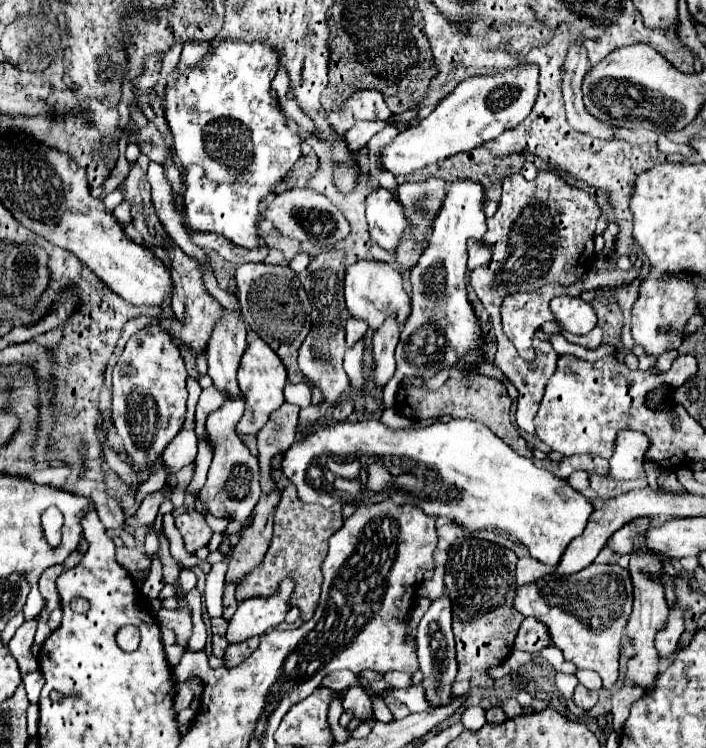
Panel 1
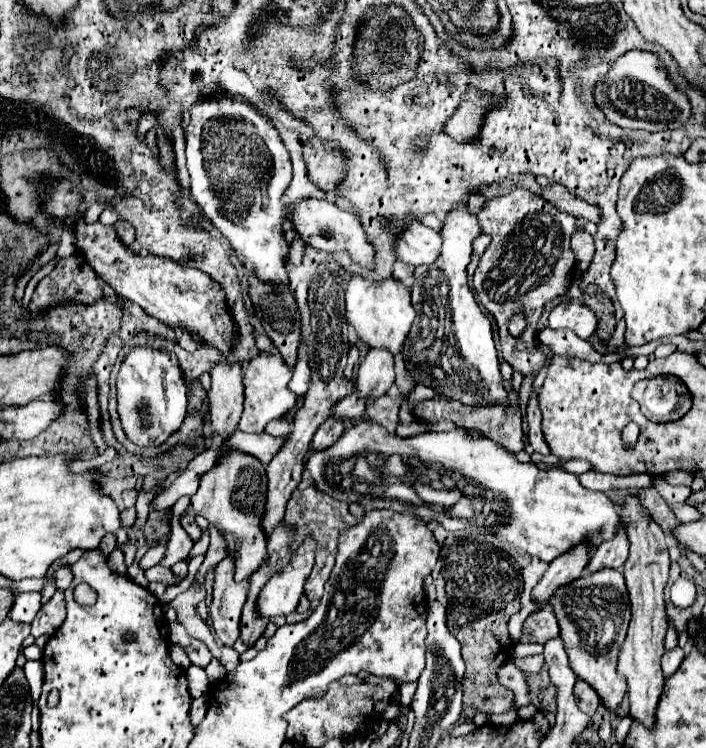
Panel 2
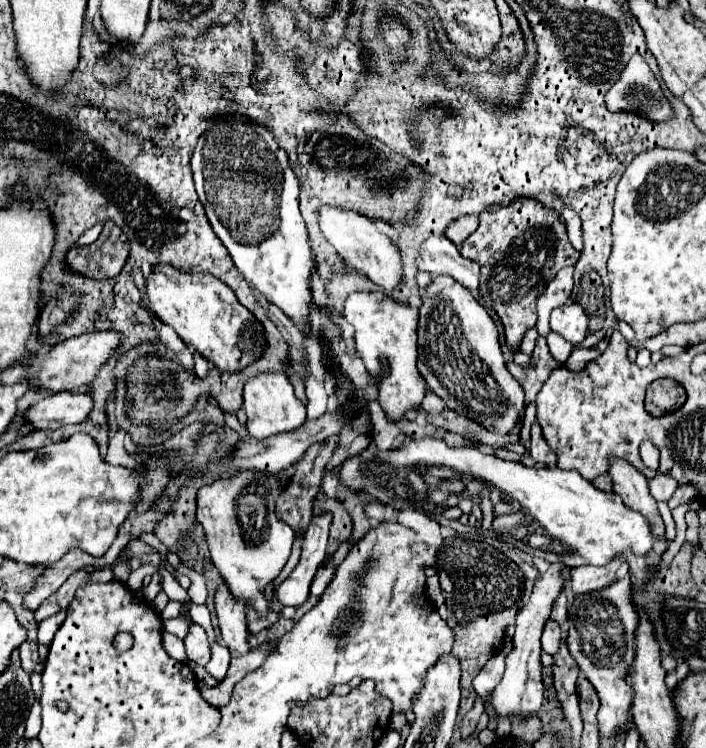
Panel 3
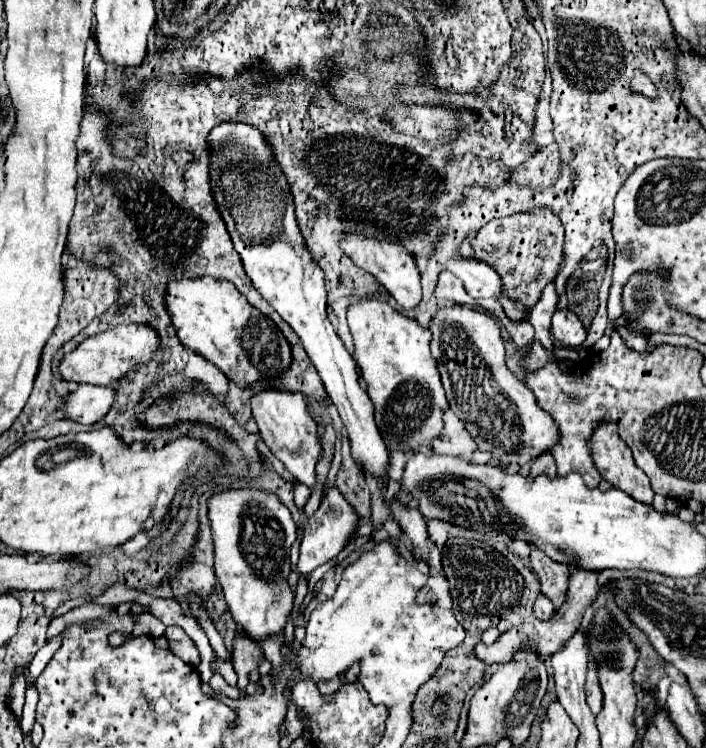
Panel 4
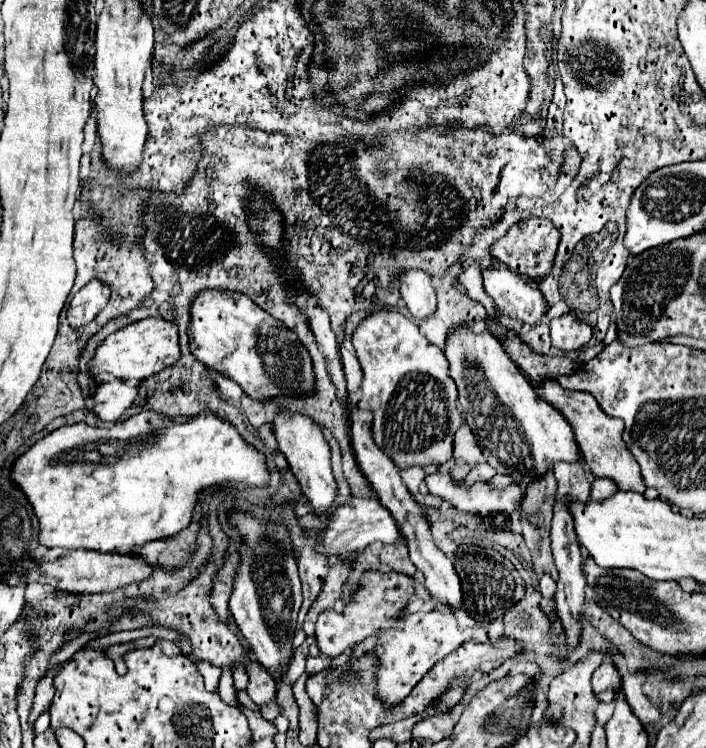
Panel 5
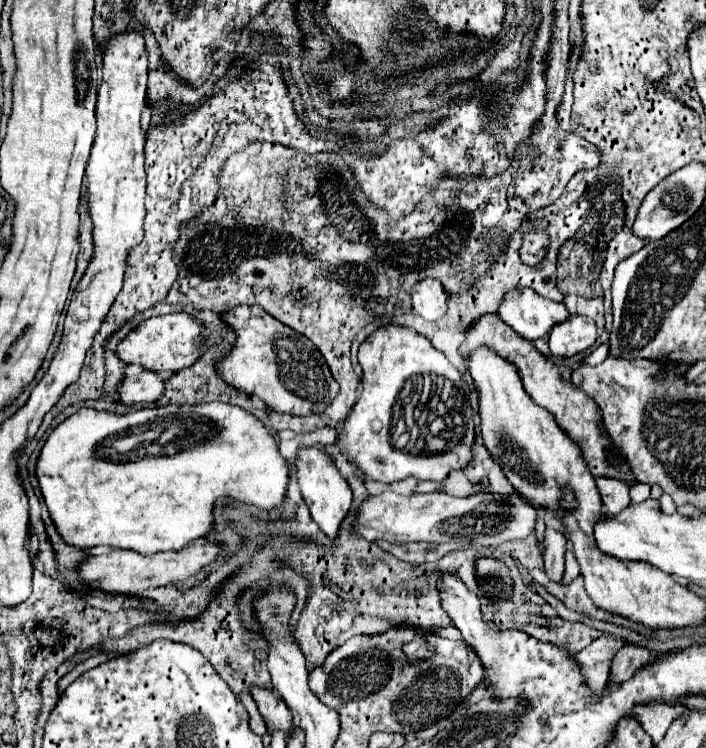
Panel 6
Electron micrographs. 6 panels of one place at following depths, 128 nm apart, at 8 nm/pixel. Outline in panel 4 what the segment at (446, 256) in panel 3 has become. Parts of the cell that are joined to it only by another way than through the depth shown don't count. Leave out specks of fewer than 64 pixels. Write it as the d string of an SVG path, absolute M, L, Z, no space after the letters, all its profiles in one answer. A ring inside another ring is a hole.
M450 260L446 268L464 282L472 298L502 298L500 274L482 260Z

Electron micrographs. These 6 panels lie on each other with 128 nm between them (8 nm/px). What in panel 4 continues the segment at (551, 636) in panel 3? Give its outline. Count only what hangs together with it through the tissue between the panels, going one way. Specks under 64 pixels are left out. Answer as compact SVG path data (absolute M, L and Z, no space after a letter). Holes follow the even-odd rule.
M540 592L534 602L534 616L540 620L548 620L548 616L552 616L552 612L554 612L554 604L548 600L548 596L544 596Z

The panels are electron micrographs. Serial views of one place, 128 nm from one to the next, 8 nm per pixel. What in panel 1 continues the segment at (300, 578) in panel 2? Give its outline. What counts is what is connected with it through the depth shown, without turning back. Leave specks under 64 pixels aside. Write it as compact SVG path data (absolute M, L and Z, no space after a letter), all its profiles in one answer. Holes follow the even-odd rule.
M286 576L274 594L242 600L230 620L226 640L232 644L244 642L252 636L262 636L266 630L284 622L290 610L290 598L294 594L294 588L296 580L292 576Z

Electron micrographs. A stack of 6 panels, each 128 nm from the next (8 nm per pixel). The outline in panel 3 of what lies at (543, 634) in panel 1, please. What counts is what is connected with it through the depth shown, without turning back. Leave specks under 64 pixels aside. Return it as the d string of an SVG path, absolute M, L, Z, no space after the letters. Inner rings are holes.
M562 590L560 596L556 598L556 602L552 604L552 614L550 614L552 620L556 620L560 626L564 626L564 622L568 620L568 598L566 598L566 592Z

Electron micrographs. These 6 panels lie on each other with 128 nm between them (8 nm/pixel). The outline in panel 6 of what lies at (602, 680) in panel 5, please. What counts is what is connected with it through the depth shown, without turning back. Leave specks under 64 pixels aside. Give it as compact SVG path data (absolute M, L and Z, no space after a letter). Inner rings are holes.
M626 644L618 652L618 656L612 664L610 680L628 680L628 676L632 676L632 672L636 672L636 668L650 662L650 658L652 658L652 650L636 646L636 644Z

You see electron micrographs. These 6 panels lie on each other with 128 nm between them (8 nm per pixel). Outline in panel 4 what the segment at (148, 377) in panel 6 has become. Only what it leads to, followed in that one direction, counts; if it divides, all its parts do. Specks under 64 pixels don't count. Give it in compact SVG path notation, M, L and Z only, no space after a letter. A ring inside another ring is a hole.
M80 384L74 392L70 392L68 400L64 402L64 410L68 412L66 418L92 426L110 412L114 400L116 400L114 388Z

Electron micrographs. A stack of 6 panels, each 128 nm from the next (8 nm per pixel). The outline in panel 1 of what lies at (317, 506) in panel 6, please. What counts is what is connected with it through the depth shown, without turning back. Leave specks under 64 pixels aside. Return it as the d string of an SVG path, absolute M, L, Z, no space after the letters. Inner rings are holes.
M260 338L252 340L244 352L244 358L240 362L240 372L238 372L238 384L246 398L246 412L236 426L238 434L258 434L262 430L262 426L270 420L270 414L286 402L282 394L286 380L288 380L286 368L282 360L276 356L276 352L272 352L272 348L264 344L264 340Z

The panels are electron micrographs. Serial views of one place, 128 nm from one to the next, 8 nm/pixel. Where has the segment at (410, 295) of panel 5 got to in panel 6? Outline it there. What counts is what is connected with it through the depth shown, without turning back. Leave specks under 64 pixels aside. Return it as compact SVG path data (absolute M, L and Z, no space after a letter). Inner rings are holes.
M422 280L412 288L414 312L424 320L438 320L448 312L448 294L440 280Z

